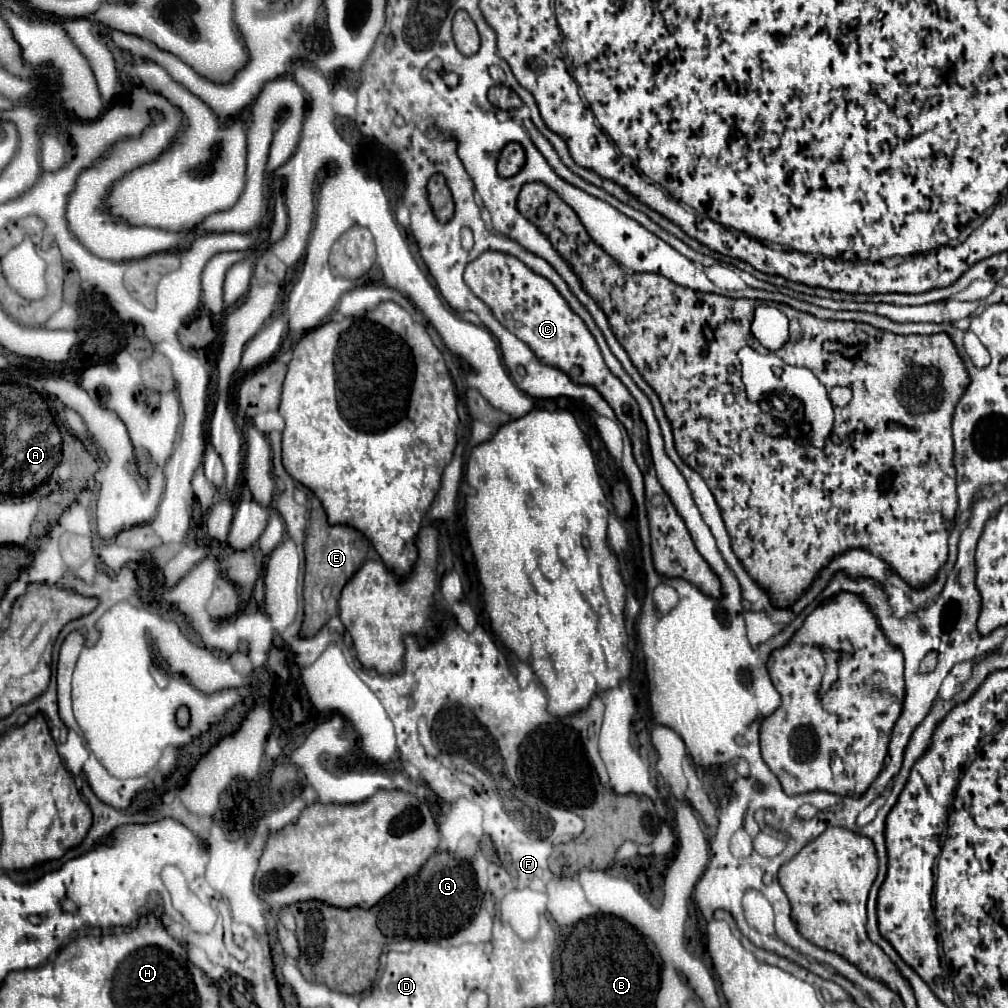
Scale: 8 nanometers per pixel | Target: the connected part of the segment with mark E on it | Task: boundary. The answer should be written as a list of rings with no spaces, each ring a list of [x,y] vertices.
[[[312,497],[310,511],[310,527],[306,533],[306,573],[304,573],[304,621],[300,629],[300,637],[314,637],[330,617],[338,613],[338,599],[348,583],[348,579],[360,569],[366,559],[366,551],[370,541],[356,529],[346,525],[328,525],[322,503]]]

